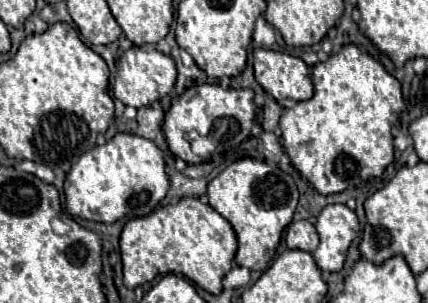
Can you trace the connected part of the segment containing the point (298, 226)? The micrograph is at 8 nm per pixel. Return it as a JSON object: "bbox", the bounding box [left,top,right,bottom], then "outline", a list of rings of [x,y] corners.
{"bbox":[285,221,319,253],"outline":[[[293,221],[287,227],[285,241],[289,249],[301,249],[301,251],[313,253],[319,245],[319,235],[309,221]]]}

